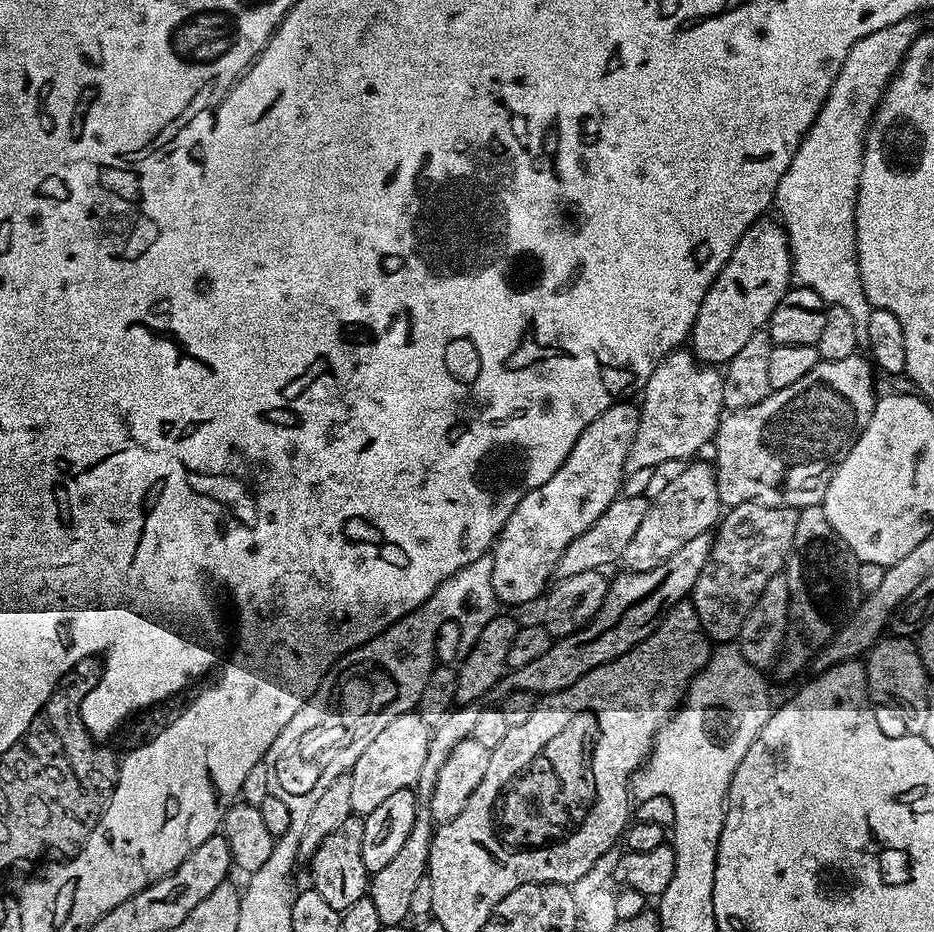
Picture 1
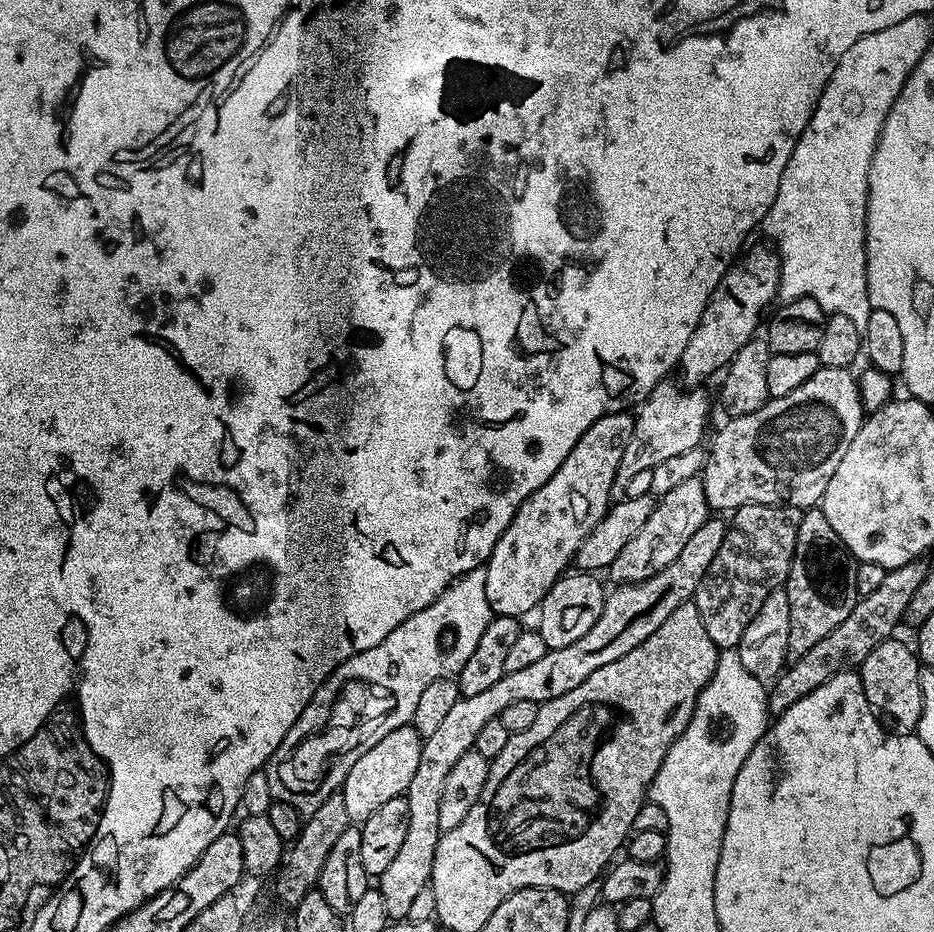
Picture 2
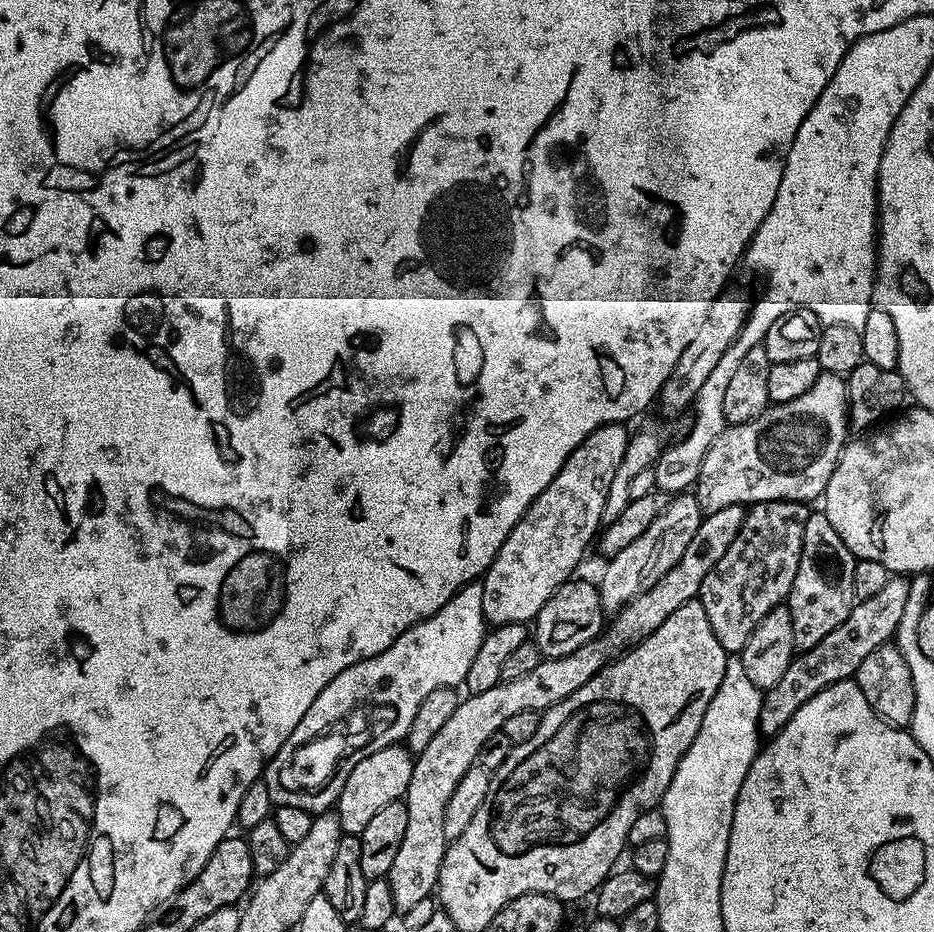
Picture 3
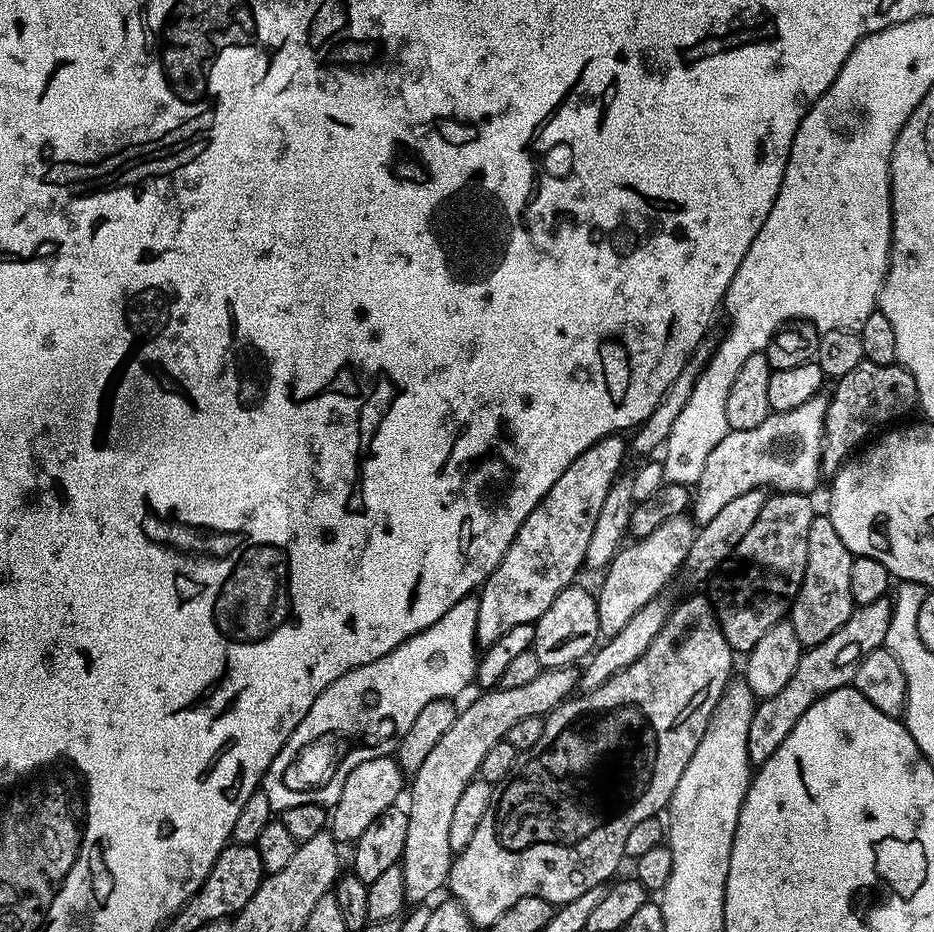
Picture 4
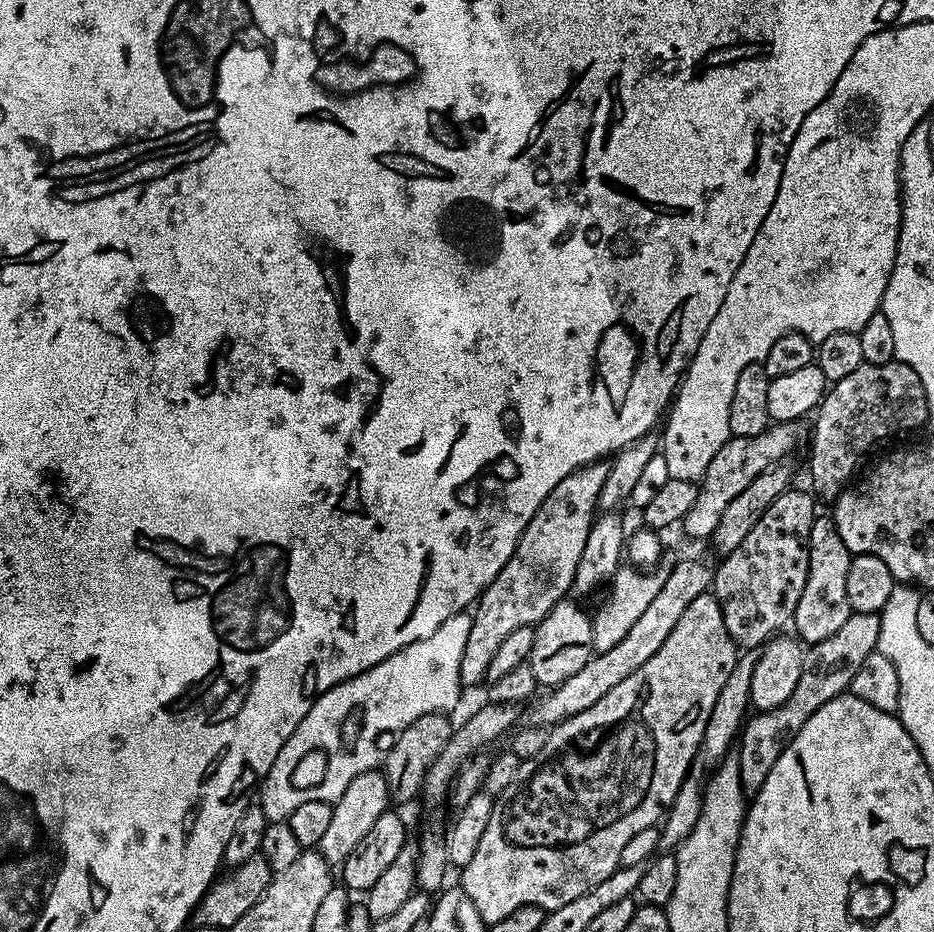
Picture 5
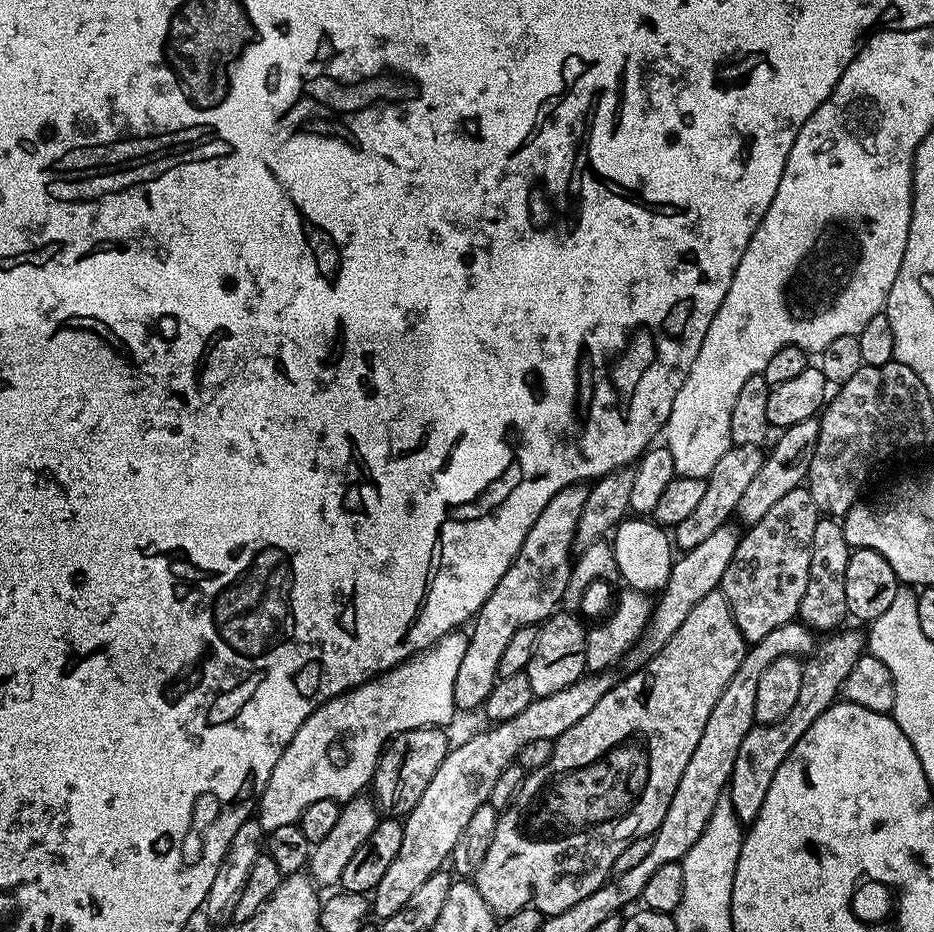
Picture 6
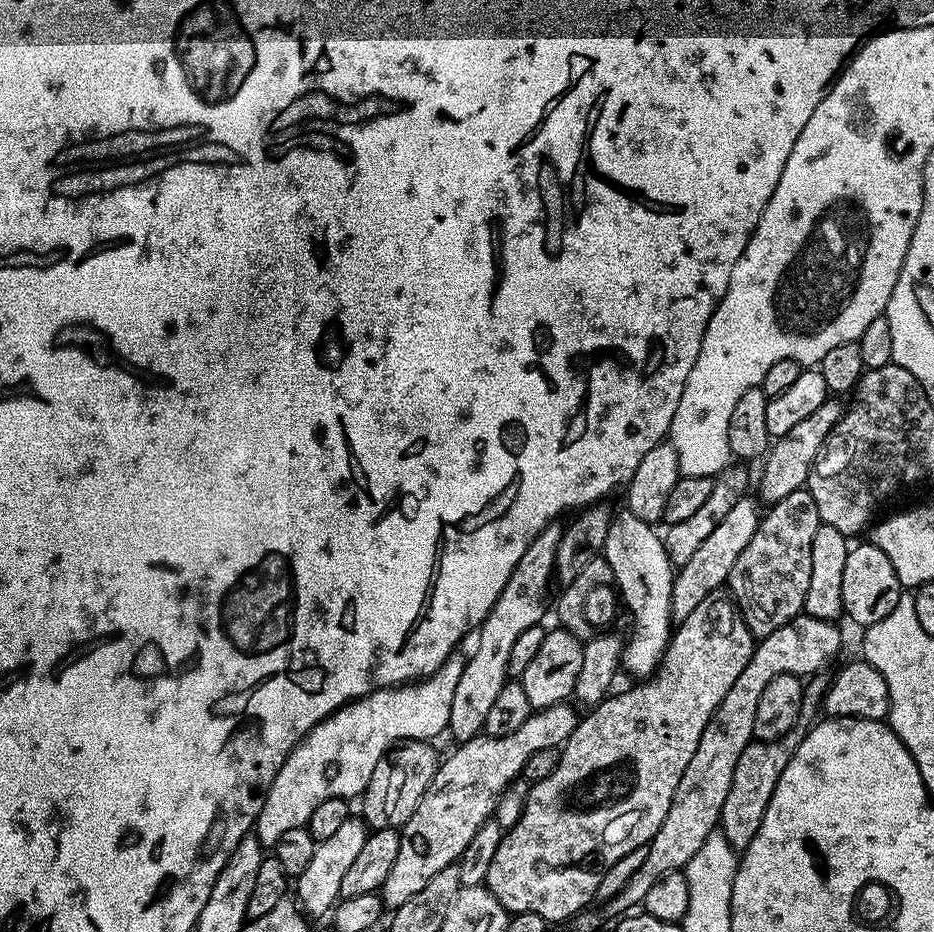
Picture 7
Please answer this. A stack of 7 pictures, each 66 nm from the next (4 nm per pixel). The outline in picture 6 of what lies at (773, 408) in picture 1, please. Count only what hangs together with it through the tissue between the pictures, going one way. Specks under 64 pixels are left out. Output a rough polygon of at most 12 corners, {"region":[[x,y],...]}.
{"region":[[735,445],[706,477],[674,544],[694,550],[733,519],[738,498],[764,465],[757,446]]}

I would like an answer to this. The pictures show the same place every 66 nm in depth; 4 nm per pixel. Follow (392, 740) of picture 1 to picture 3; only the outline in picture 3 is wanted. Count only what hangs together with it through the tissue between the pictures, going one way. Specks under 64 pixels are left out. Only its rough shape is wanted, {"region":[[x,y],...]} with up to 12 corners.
{"region":[[374,750],[346,778],[334,811],[344,834],[410,786],[413,753]]}

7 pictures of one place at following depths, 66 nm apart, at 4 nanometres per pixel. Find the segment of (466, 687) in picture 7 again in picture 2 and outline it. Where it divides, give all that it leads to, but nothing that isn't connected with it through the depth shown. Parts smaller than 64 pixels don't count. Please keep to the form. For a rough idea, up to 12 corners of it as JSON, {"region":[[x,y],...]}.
{"region":[[631,411],[598,418],[486,565],[495,615],[535,613],[614,496]]}

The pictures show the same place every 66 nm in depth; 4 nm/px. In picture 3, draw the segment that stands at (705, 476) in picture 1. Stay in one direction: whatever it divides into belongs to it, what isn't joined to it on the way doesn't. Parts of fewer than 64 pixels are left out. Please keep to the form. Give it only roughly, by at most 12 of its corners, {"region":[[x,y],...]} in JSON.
{"region":[[673,495],[646,534],[605,563],[605,613],[621,612],[686,554],[702,513]]}

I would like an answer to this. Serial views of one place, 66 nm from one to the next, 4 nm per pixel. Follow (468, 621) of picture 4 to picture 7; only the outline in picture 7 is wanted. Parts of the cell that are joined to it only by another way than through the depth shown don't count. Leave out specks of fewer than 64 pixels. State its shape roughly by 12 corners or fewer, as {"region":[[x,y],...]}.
{"region":[[465,657],[344,704],[293,748],[254,825],[261,844],[359,797],[401,740],[450,722]]}

